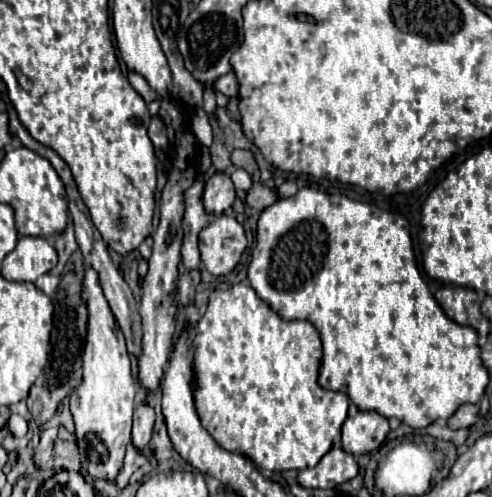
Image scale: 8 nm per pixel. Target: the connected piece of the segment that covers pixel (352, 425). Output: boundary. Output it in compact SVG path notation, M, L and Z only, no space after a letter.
M360 410L355 416L347 416L342 424L342 448L354 456L376 452L386 440L388 430L390 426L384 416L372 410Z

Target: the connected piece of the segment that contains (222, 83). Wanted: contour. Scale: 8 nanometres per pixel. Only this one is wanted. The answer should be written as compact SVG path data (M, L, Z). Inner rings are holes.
M228 72L228 74L220 76L220 78L216 80L216 86L214 86L214 88L216 88L218 92L226 94L228 98L236 96L236 94L238 94L238 82L236 82L236 76L234 76L232 72Z

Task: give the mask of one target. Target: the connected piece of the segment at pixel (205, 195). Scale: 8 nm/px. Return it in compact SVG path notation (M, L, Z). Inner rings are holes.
M214 174L202 192L202 204L208 214L222 214L236 200L234 184L226 174Z

